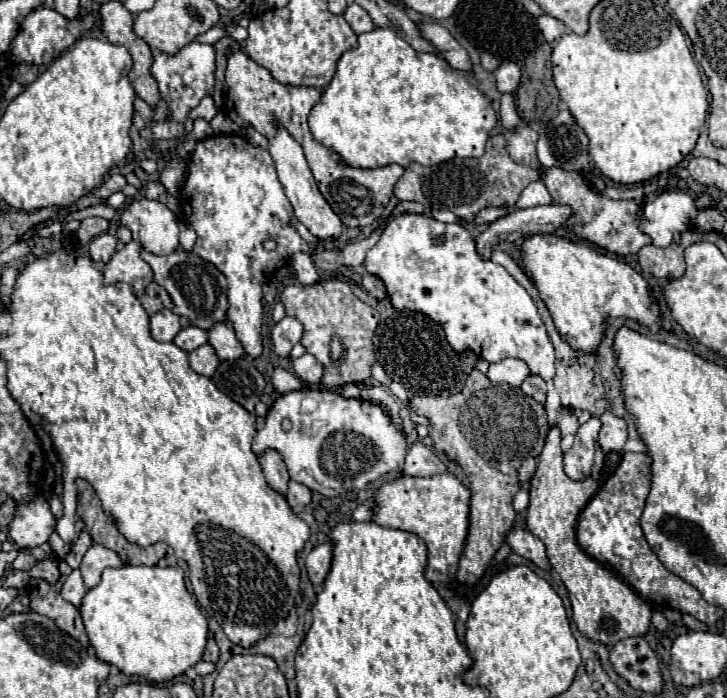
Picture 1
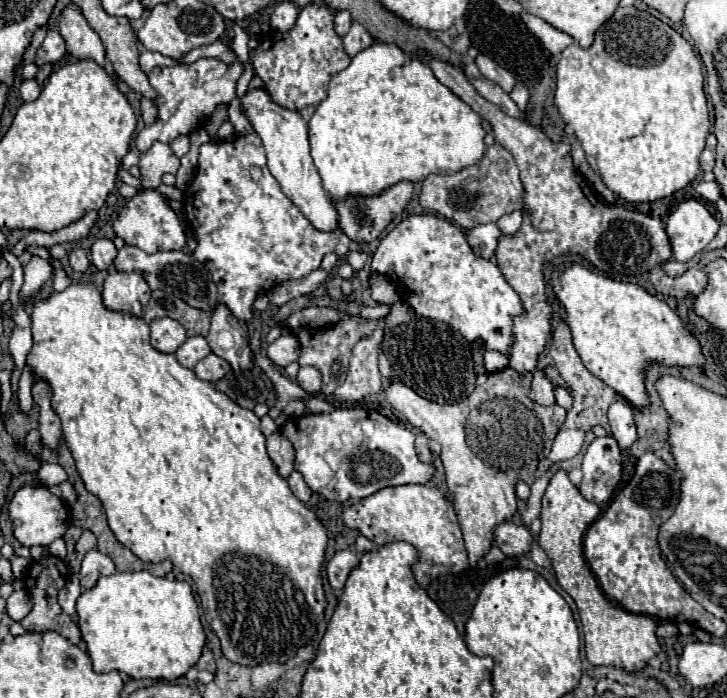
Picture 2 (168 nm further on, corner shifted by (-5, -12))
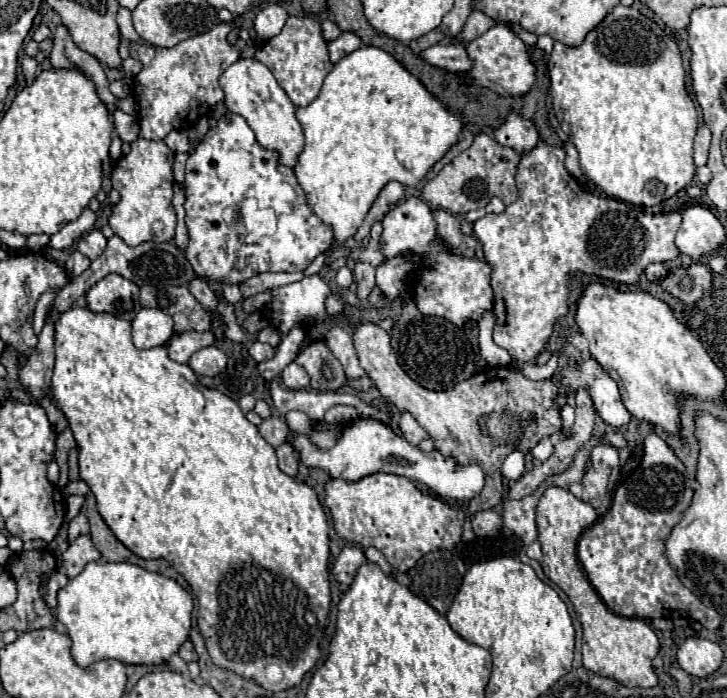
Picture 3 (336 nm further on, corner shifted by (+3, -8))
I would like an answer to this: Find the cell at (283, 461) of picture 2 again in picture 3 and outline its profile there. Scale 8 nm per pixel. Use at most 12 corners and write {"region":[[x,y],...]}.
{"region":[[269,416],[259,434],[273,448],[287,440],[287,424],[279,416]]}

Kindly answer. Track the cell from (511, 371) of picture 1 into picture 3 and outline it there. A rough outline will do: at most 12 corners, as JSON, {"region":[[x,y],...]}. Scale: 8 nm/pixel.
{"region":[[539,140],[519,200],[473,226],[493,340],[533,362],[563,284],[681,254],[681,212],[593,198]]}

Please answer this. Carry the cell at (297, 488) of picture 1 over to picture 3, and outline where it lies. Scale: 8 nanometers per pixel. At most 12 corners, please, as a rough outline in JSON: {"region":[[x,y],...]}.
{"region":[[289,442],[277,448],[279,468],[295,476],[297,456]]}

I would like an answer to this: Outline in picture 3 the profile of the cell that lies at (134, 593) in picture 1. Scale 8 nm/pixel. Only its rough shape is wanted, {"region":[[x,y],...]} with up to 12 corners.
{"region":[[89,562],[55,618],[83,668],[163,664],[193,598],[127,562]]}

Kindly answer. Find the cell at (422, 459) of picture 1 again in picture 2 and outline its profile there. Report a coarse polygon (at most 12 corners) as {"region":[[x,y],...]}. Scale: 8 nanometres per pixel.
{"region":[[417,434],[415,450],[425,464],[433,462],[427,436]]}

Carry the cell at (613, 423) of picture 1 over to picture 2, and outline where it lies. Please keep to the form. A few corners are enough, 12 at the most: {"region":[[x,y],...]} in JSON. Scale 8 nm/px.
{"region":[[619,398],[609,408],[611,434],[621,452],[637,440],[633,408]]}

